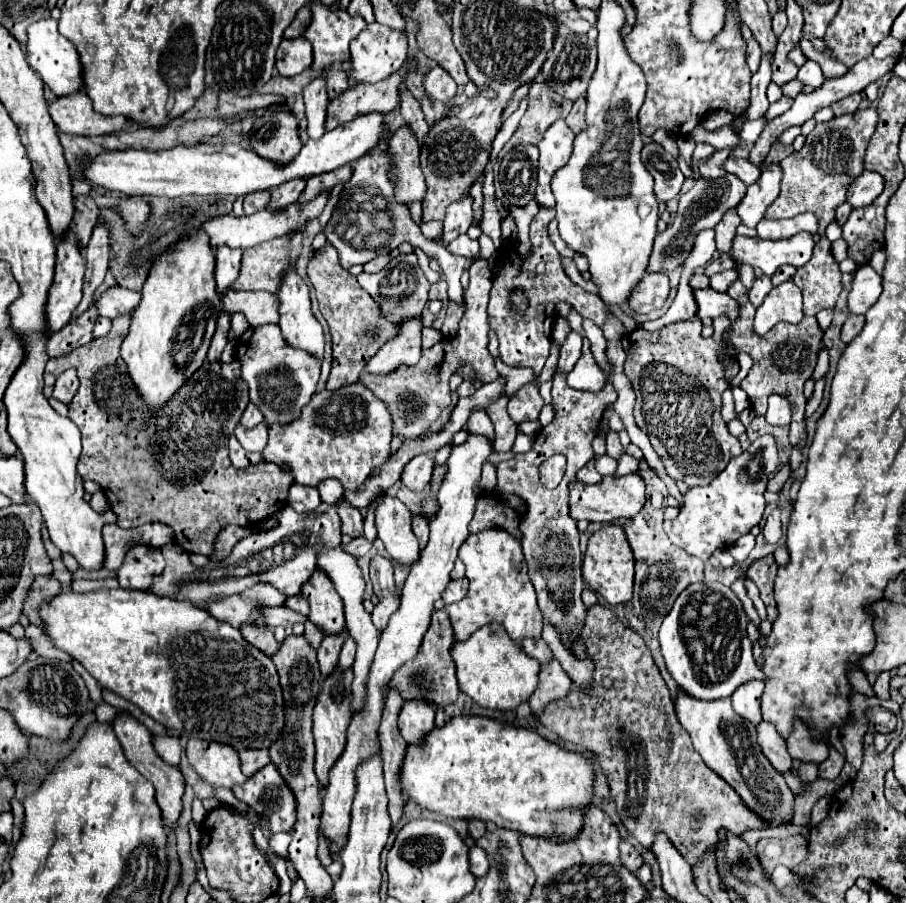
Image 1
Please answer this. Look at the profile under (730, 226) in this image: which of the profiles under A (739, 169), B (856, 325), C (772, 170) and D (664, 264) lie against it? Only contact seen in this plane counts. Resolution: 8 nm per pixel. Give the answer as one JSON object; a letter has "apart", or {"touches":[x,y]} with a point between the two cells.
{"A":"apart","B":"apart","C":{"touches":[738,214]},"D":{"touches":[723,216]}}

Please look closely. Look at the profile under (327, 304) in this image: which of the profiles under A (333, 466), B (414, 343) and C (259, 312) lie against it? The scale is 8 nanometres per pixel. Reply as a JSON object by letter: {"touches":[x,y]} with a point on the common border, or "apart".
{"A":{"touches":[341,386]},"B":{"touches":[383,346]},"C":"apart"}

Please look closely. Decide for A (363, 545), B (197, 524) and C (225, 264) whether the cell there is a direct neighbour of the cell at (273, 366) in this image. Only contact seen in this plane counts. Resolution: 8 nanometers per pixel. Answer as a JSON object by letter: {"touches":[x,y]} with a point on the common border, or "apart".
{"A":"apart","B":{"touches":[243,379]},"C":"apart"}

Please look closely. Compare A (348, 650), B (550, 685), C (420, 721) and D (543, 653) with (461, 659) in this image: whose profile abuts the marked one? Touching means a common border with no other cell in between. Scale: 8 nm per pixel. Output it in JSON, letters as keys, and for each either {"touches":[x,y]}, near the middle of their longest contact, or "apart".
{"A":"apart","B":{"touches":[536,683]},"C":"apart","D":{"touches":[529,654]}}

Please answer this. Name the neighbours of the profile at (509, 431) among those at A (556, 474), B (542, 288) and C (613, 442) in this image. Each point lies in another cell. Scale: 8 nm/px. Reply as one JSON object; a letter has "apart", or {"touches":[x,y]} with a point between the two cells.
{"A":"apart","B":{"touches":[509,414]},"C":"apart"}

